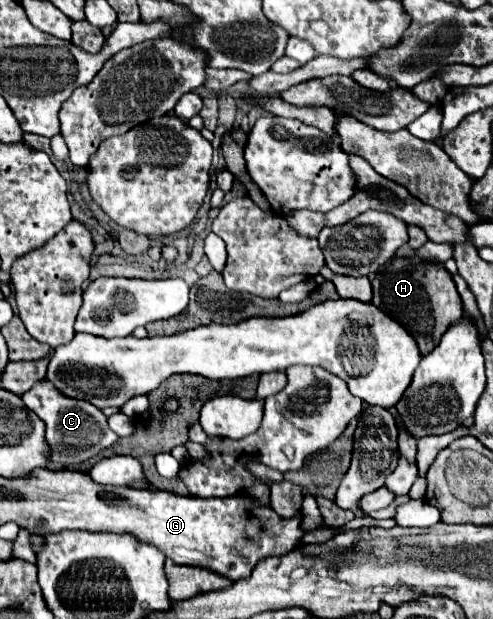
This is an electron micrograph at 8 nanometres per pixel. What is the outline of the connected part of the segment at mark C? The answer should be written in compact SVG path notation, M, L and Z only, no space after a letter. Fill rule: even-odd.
M48 380L36 382L36 386L32 390L22 394L22 400L24 400L26 408L36 412L36 416L46 424L44 438L46 438L50 452L52 452L50 462L56 466L68 468L68 466L76 466L80 462L86 462L88 458L100 454L102 450L114 446L120 440L120 436L108 428L106 416L102 414L100 408L92 406L90 402L74 400L74 398L64 396L62 392L56 392L54 384Z

